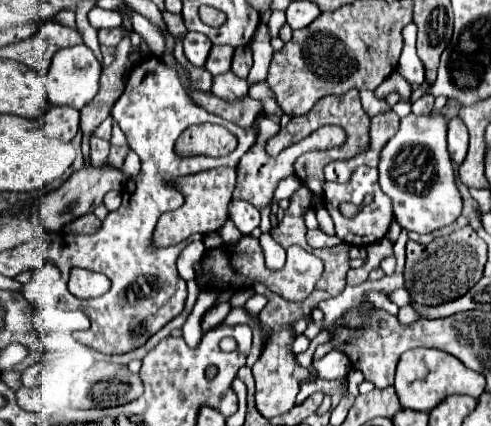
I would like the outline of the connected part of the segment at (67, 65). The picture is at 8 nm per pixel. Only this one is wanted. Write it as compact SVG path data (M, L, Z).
M84 44L72 46L72 48L62 48L58 54L54 54L50 72L42 76L48 100L52 106L70 106L76 110L82 110L98 92L98 80L100 80L102 64L98 58L92 54L92 50Z

